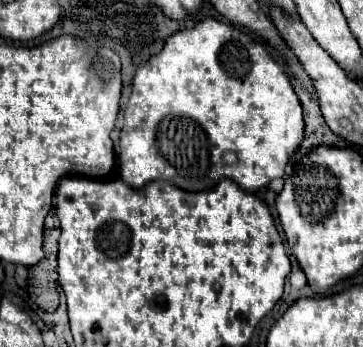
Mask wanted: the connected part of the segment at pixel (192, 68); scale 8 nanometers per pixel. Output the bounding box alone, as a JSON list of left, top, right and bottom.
[119,19,303,191]

